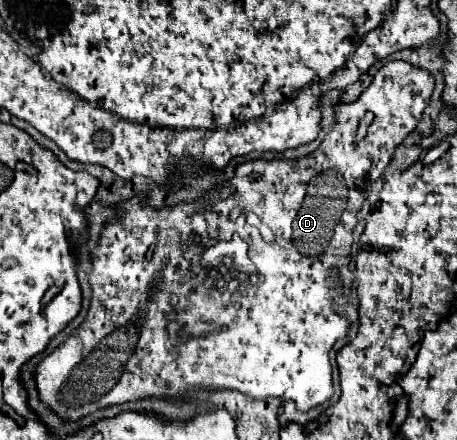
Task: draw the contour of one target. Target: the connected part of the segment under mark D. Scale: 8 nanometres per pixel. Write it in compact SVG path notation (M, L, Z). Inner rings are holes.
M390 61L378 69L370 87L354 103L340 103L334 107L338 123L310 157L281 161L250 160L236 169L232 184L230 180L209 191L214 193L228 187L225 199L198 199L194 203L178 203L176 207L152 209L150 205L144 205L144 197L136 197L136 201L120 205L120 211L124 213L104 227L100 245L90 251L94 267L90 271L92 303L88 317L54 353L44 357L36 369L40 399L64 421L76 421L102 405L136 401L148 395L178 397L186 395L190 389L210 387L236 389L254 399L290 399L300 411L308 411L328 401L332 397L332 367L328 353L338 339L346 337L350 327L348 319L342 319L332 311L326 283L328 269L338 267L344 285L350 287L352 275L348 271L348 255L352 231L356 227L356 213L362 207L364 193L382 175L396 145L416 129L426 105L430 103L432 91L434 77L426 69L414 67L406 61ZM342 187L346 187L346 207L340 213ZM235 213L244 213L241 214L246 219L243 222L249 222L250 230L252 226L252 235L250 231L247 243L248 257L254 265L261 263L263 271L260 277L258 269L256 275L245 276L243 267L230 259L222 264L206 266L202 265L202 255L201 260L194 259L198 257L196 251L204 252L222 239L222 229L226 227L226 221L236 219ZM190 245L196 245L196 249L188 251ZM234 303L239 303L240 307L235 307ZM182 333L192 337L188 339Z

